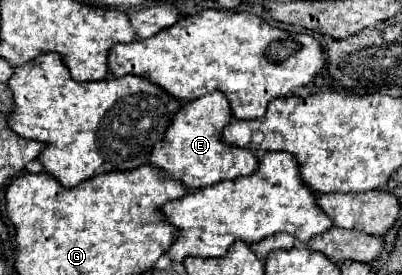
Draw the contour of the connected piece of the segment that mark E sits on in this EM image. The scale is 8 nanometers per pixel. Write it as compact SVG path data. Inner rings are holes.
M221 92L205 94L197 100L185 102L173 116L163 140L153 146L149 164L153 168L159 168L165 178L177 180L189 190L207 188L223 180L235 180L239 176L249 176L253 168L257 168L255 156L249 150L229 148L221 144L221 130L229 122L229 102L225 102L225 96L221 96Z

